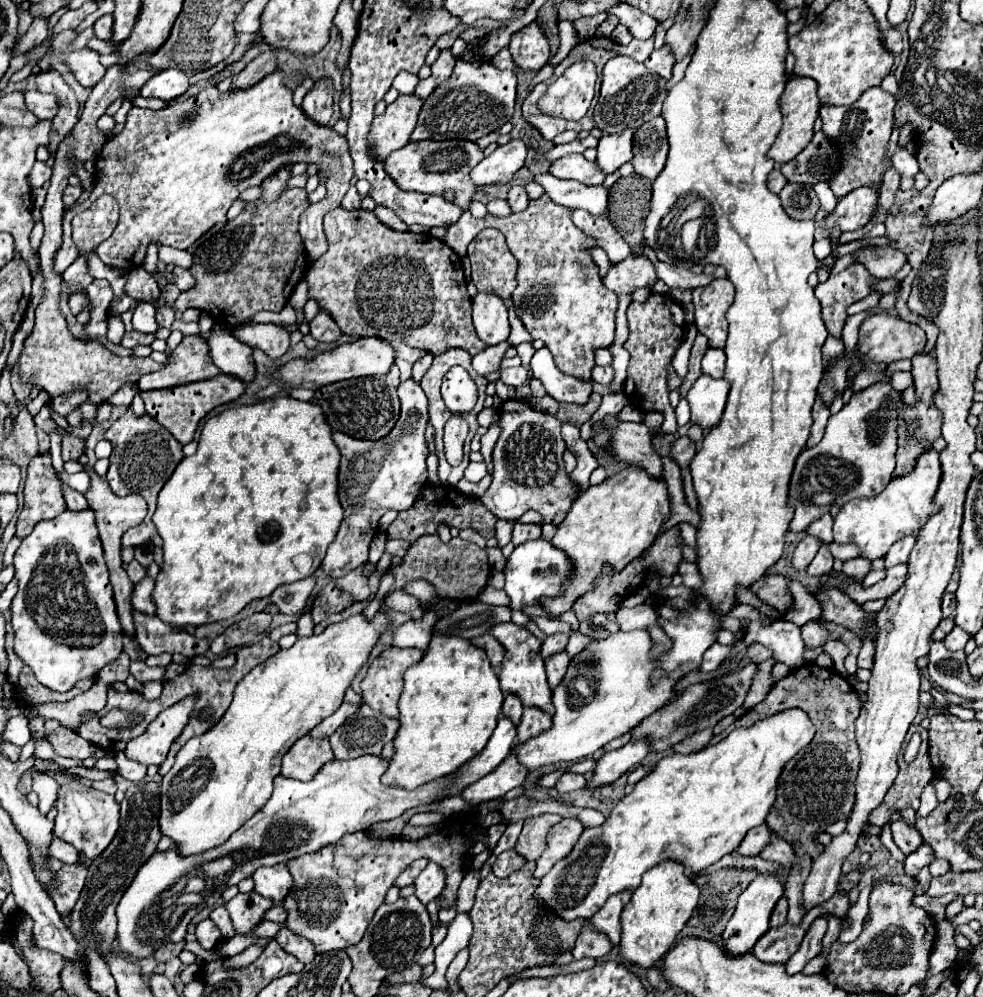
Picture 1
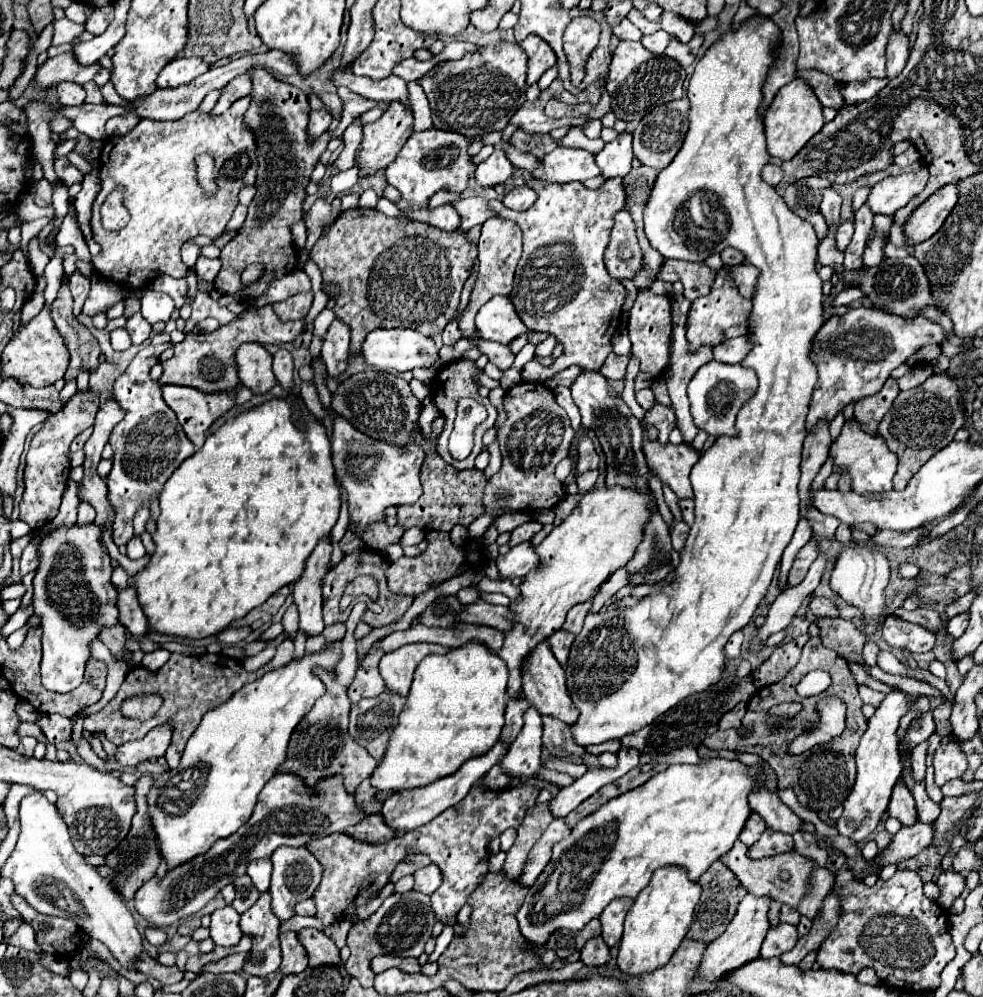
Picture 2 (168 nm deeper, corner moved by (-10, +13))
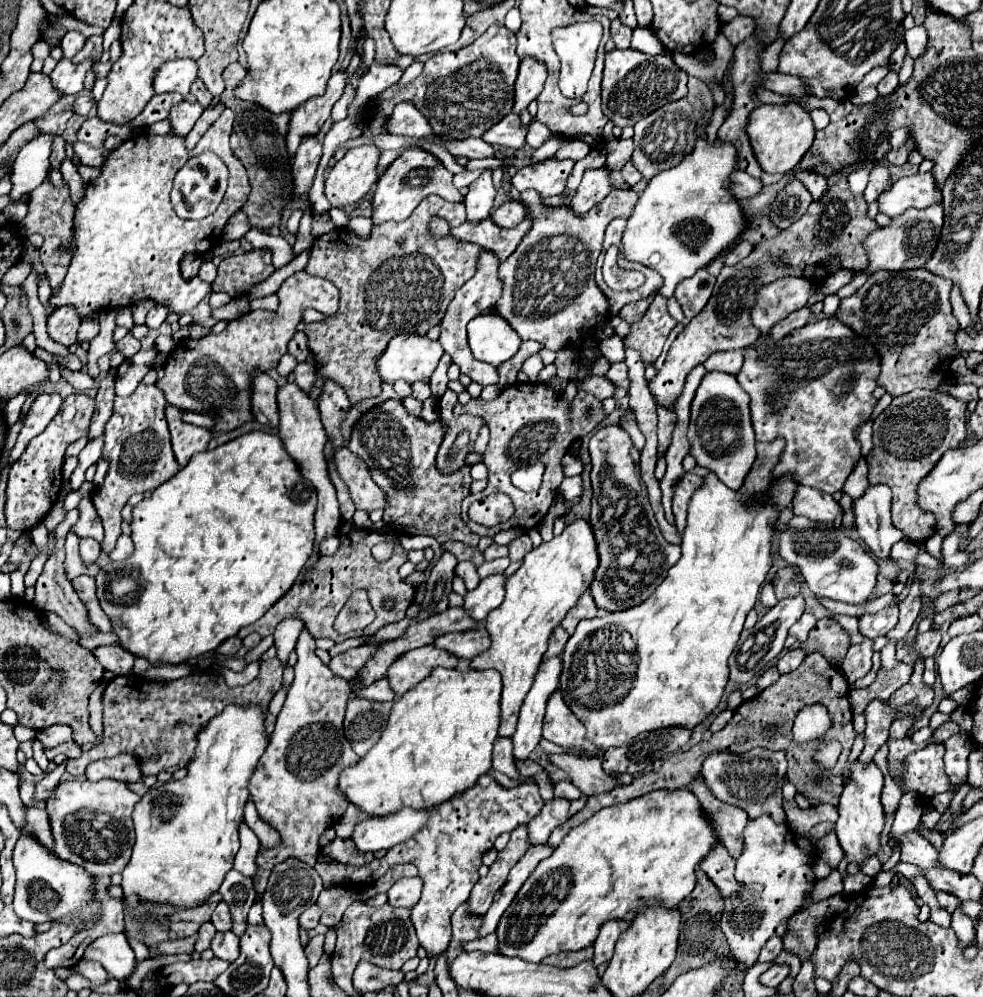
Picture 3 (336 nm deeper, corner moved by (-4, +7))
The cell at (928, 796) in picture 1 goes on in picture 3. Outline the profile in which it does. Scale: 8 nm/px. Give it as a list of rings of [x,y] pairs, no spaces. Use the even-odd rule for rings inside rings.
[[[932,743],[924,749],[908,755],[906,781],[900,783],[902,791],[916,791],[920,799],[932,799],[934,795],[948,791],[948,775],[944,773],[944,745]]]

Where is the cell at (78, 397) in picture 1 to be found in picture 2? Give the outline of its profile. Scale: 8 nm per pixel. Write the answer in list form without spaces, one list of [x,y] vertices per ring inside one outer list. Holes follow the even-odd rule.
[[[68,279],[64,281],[64,285],[60,285],[52,311],[54,311],[52,317],[58,331],[68,341],[66,347],[70,351],[70,367],[66,379],[76,377],[82,367],[96,369],[100,357],[100,345],[94,339],[94,335],[84,325],[80,325],[78,319],[72,317],[72,295],[68,289]]]

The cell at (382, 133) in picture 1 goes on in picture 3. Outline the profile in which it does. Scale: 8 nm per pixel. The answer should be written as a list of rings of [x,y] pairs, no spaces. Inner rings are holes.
[[[376,145],[350,149],[328,173],[324,195],[332,207],[346,207],[362,199],[378,181],[378,161],[382,151]]]

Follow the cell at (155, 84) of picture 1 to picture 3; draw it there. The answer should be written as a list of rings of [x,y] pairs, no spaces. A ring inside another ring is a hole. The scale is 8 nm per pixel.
[[[176,59],[168,61],[160,67],[154,77],[154,91],[156,93],[182,93],[184,97],[190,95],[190,85],[198,77],[198,65],[192,59]]]

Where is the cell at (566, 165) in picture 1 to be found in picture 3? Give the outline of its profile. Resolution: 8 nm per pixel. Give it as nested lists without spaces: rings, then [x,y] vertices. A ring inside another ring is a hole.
[[[548,159],[540,163],[532,163],[528,167],[518,169],[518,173],[512,177],[512,183],[518,191],[536,189],[542,197],[560,195],[566,189],[566,181],[572,173],[574,161],[564,159]]]

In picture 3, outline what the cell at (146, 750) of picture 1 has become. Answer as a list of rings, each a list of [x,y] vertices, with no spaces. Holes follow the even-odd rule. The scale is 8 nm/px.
[[[124,753],[120,757],[112,759],[98,759],[88,765],[86,777],[90,781],[100,781],[100,779],[116,779],[116,781],[140,781],[140,761],[132,757],[130,753]]]

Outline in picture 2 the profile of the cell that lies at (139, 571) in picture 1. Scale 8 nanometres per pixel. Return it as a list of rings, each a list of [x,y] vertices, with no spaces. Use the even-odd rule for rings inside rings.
[[[134,535],[134,539],[130,539],[130,541],[126,543],[126,549],[128,549],[126,555],[128,555],[130,559],[140,559],[140,557],[146,555],[146,549],[144,549],[144,545],[142,545],[142,541],[140,541],[138,535]]]

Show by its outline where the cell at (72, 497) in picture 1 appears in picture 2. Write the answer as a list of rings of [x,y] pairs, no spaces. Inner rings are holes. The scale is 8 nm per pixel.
[[[80,503],[80,507],[78,507],[78,525],[88,525],[88,523],[92,523],[94,521],[94,517],[96,517],[96,511],[90,507],[90,503]]]

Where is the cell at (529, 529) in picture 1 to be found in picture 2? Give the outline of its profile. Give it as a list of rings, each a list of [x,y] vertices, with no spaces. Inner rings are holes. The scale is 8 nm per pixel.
[[[528,521],[528,523],[524,523],[524,525],[520,525],[520,527],[516,527],[516,529],[512,531],[508,545],[510,545],[510,547],[516,547],[516,545],[520,545],[520,543],[524,543],[524,541],[530,541],[540,529],[542,529],[540,523]]]

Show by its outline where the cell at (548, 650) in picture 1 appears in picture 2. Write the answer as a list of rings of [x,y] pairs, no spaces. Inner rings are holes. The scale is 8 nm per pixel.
[[[586,601],[586,603],[578,603],[578,607],[572,607],[570,615],[566,617],[566,623],[562,625],[564,631],[570,631],[570,633],[578,633],[582,629],[582,623],[584,623],[584,617],[588,615],[592,607],[592,601]]]

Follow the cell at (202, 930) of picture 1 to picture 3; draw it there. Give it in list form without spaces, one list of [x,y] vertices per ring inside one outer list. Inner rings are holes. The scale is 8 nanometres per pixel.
[[[224,931],[224,933],[216,933],[214,939],[212,939],[212,945],[210,949],[214,951],[216,957],[220,959],[226,959],[226,961],[234,961],[238,957],[238,951],[240,951],[240,945],[238,945],[238,937],[232,933],[232,931]]]

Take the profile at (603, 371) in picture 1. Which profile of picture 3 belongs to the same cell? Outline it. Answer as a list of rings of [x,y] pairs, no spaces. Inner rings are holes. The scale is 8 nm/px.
[[[610,363],[608,375],[606,375],[616,387],[628,389],[630,381],[628,381],[628,373],[626,373],[626,363]]]

